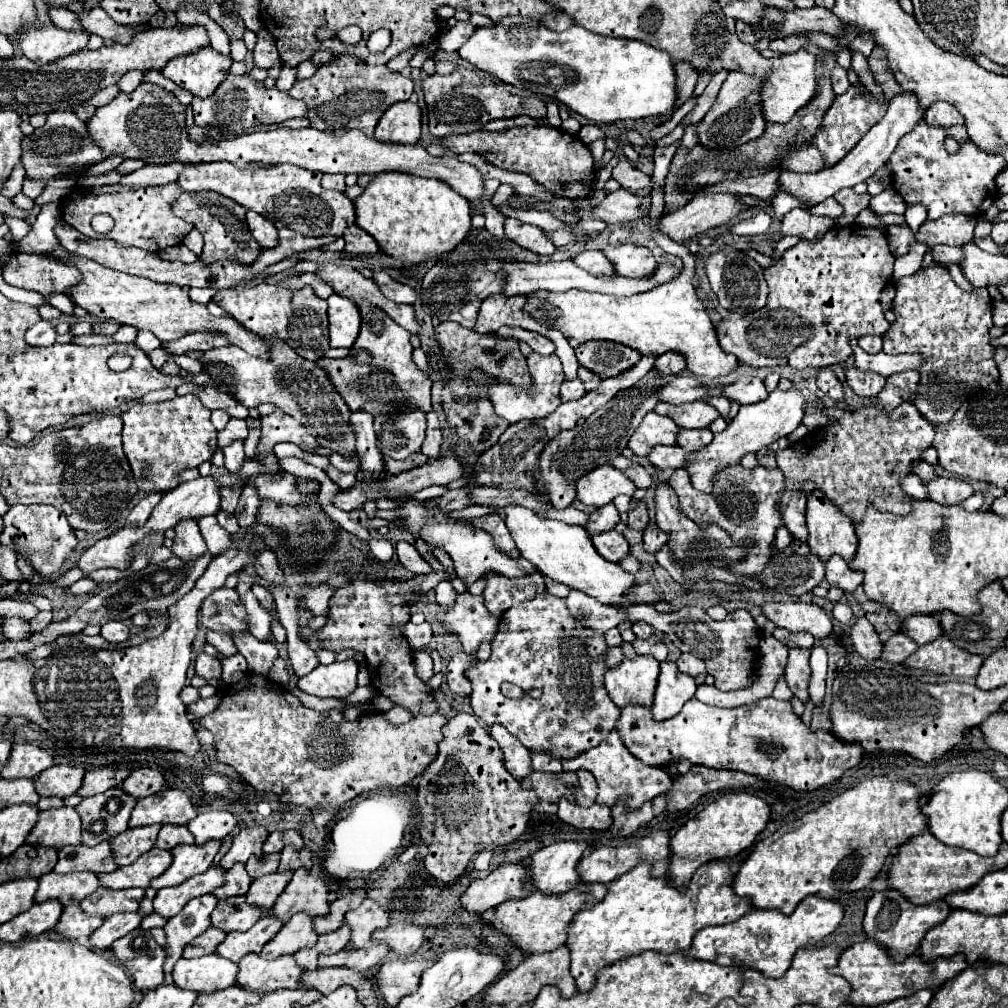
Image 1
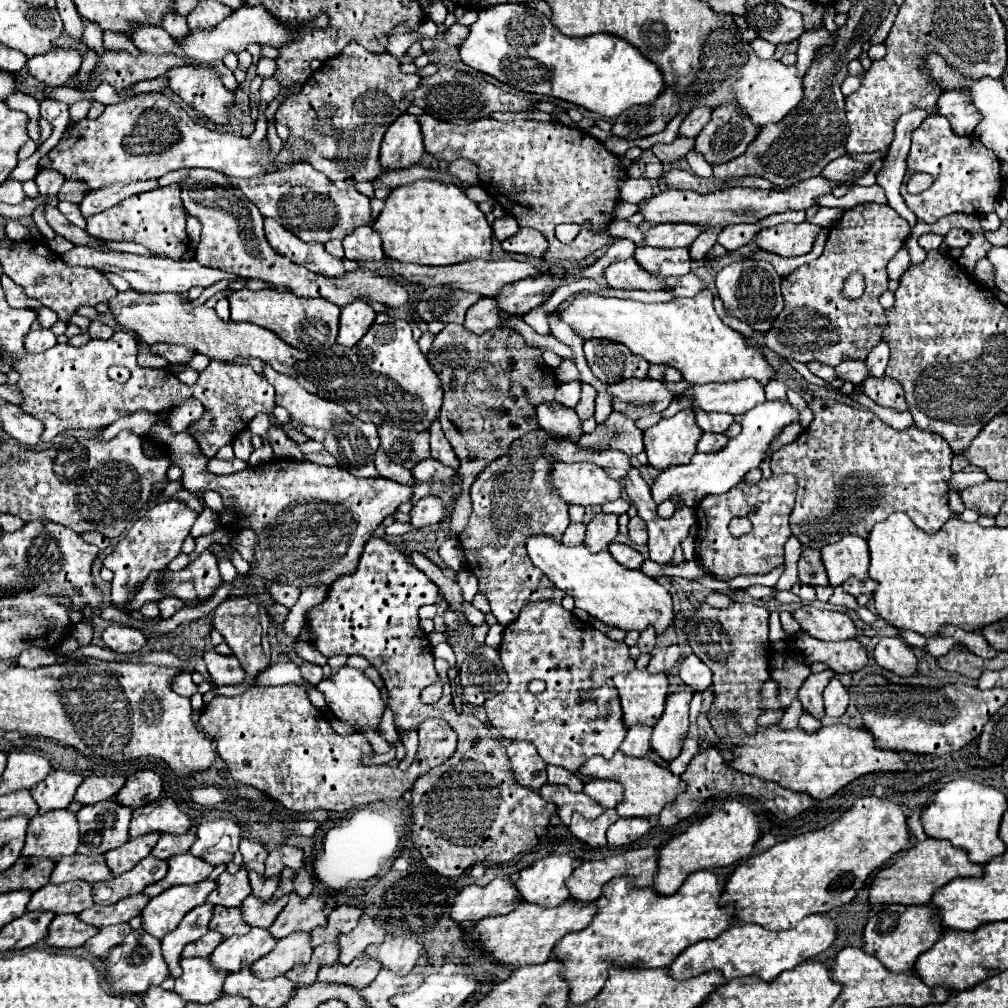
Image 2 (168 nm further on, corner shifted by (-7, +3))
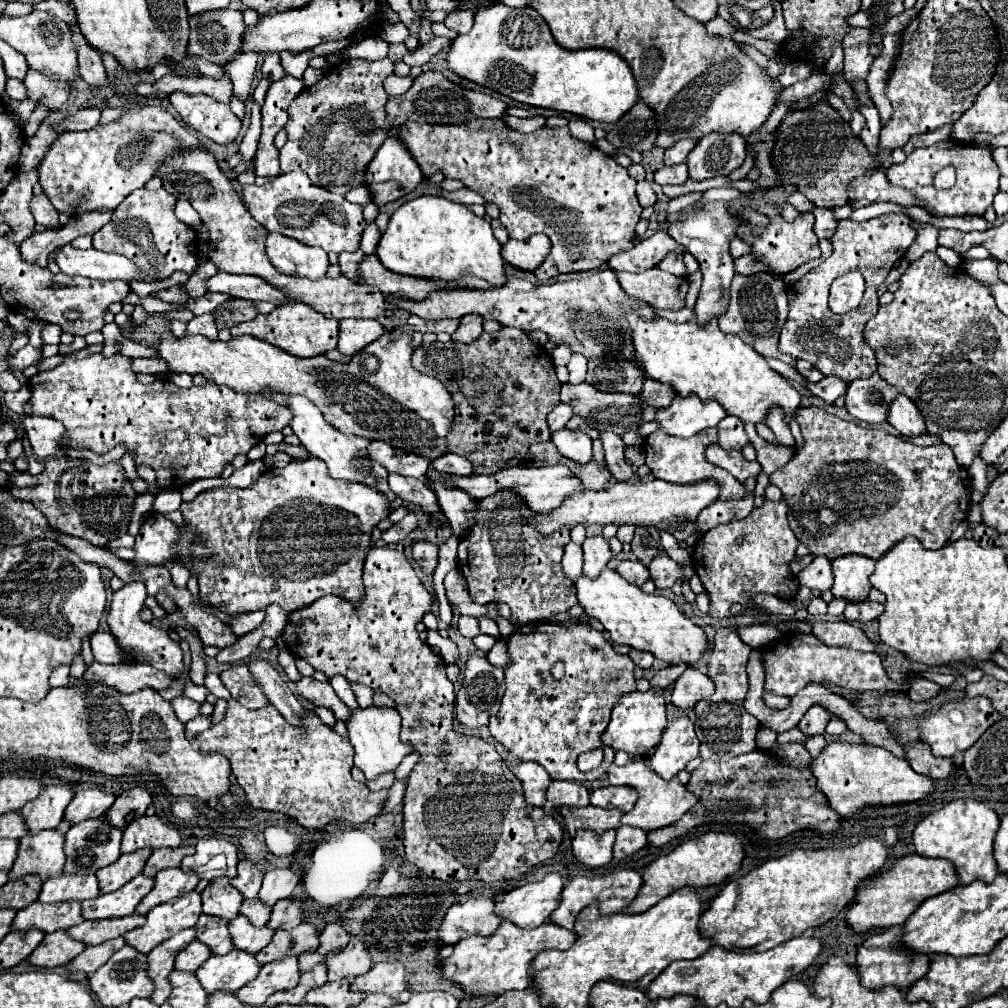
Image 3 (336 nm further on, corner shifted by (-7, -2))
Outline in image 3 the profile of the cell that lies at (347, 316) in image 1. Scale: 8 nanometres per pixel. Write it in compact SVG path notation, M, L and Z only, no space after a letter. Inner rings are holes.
M342 319L338 351L352 357L356 351L364 349L382 333L384 333L384 327L376 319Z

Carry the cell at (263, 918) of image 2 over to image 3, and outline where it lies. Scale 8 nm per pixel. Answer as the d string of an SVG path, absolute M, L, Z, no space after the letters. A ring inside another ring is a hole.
M238 915L236 919L232 919L228 929L236 949L242 949L248 953L258 953L262 947L268 945L268 941L272 941L272 935L274 935L270 927L254 927L244 915Z

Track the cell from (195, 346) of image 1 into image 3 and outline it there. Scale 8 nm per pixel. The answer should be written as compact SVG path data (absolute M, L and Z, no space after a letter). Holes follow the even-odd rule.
M160 357L150 359L132 359L134 373L168 373L168 363L164 363Z

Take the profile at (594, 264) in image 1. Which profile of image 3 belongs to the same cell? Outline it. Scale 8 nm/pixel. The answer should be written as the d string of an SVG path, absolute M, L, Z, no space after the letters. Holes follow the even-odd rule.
M656 267L646 269L642 273L620 271L618 283L626 291L626 295L646 301L652 307L674 311L684 307L684 297L688 291L686 277L676 277Z

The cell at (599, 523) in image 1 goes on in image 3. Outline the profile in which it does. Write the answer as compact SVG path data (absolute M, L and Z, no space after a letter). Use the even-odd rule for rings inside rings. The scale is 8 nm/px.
M602 535L586 537L586 541L582 543L582 547L584 547L584 573L588 577L600 575L600 571L612 559L610 541L606 537L602 537Z

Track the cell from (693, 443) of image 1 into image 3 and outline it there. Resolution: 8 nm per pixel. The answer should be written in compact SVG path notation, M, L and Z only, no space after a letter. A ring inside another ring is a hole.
M718 443L708 445L706 459L712 465L730 471L738 481L746 481L748 477L756 477L760 473L760 469L762 469L758 461L746 461L740 451L736 451L736 449L732 449L732 451L720 449Z

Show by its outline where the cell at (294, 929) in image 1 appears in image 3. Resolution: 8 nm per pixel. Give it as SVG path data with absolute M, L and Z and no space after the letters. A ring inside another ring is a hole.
M298 957L276 959L276 963L266 963L260 969L258 977L244 985L240 991L236 991L236 995L240 997L240 1001L248 1005L262 1005L272 993L296 987L298 979L300 979Z

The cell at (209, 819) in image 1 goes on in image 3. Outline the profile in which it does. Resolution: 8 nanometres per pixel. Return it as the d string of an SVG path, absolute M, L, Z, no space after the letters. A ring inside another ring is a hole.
M206 837L196 843L196 853L184 857L182 869L195 872L200 879L236 877L238 847L224 837Z

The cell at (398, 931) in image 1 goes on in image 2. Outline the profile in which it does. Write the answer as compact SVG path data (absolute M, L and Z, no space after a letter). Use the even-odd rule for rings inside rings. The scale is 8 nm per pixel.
M390 936L380 946L368 946L364 954L376 962L380 962L384 968L392 970L398 976L410 974L416 966L416 960L420 956L422 946L414 942L408 936Z

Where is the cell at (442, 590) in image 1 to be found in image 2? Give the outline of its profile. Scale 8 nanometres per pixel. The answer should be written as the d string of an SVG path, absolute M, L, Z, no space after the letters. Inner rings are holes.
M464 604L464 616L466 616L466 620L472 624L472 626L478 626L478 624L484 624L484 620L486 620L486 616L484 616L484 612L480 612L478 608L474 608L472 604Z

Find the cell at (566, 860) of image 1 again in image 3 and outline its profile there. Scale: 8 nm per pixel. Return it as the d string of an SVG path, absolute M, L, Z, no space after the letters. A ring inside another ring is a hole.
M548 873L538 883L526 883L496 901L496 913L520 927L538 927L560 905L564 879L560 873Z

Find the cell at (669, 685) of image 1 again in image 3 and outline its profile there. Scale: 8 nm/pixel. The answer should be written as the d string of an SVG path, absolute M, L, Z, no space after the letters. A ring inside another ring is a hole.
M680 715L662 731L660 745L654 747L650 765L662 779L672 779L690 759L698 757L698 747L700 741L696 737L692 719Z

